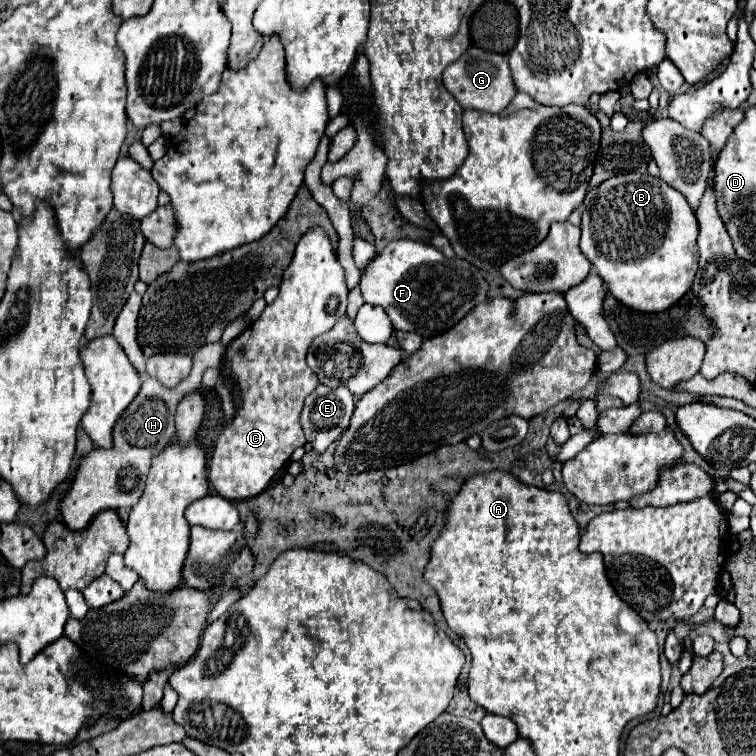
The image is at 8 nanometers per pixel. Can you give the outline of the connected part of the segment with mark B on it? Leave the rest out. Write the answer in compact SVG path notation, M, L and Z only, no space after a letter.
M625 172L607 178L595 188L587 188L583 200L581 250L597 268L599 276L609 286L609 292L629 308L639 312L663 312L671 308L693 284L697 272L697 218L685 196L647 172Z

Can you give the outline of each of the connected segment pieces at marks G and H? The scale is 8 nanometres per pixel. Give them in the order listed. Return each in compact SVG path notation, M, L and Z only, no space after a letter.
M469 46L467 52L453 62L445 72L443 72L443 84L445 88L455 96L455 100L461 104L461 108L475 108L491 114L499 114L507 108L511 98L517 94L511 78L511 70L507 60L501 54L495 52L485 52L477 46Z
M221 342L205 344L193 354L193 370L175 388L163 388L159 380L145 378L139 394L135 400L127 406L123 416L115 422L113 428L113 448L93 448L87 456L83 456L73 484L65 498L61 500L61 516L67 528L81 530L85 528L93 516L101 510L117 510L123 506L135 506L143 488L145 488L145 476L151 468L151 458L159 454L175 436L175 408L179 400L193 392L205 374L207 368L221 368L223 366L223 352L225 346Z

